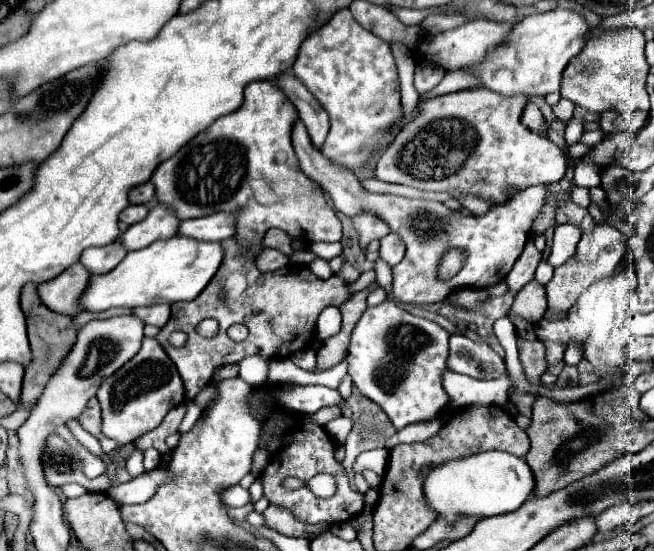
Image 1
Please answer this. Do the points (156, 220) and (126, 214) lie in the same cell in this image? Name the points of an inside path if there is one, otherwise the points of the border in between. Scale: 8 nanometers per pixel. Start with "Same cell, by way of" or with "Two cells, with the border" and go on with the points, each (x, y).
Two cells, with the border (129, 227), (132, 227), (134, 224), (140, 223), (142, 220), (144, 220), (144, 218), (146, 218), (146, 216), (148, 215), (150, 206)

